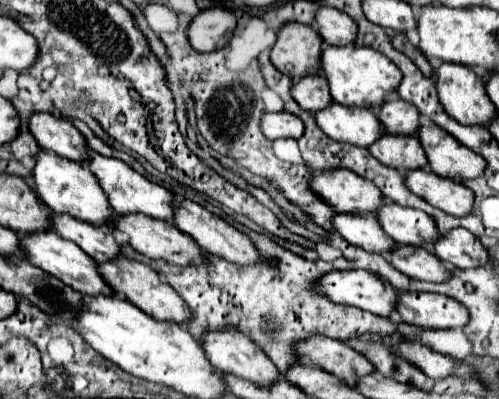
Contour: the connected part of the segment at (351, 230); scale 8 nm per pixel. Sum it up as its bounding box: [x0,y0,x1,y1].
[333,212,395,254]

